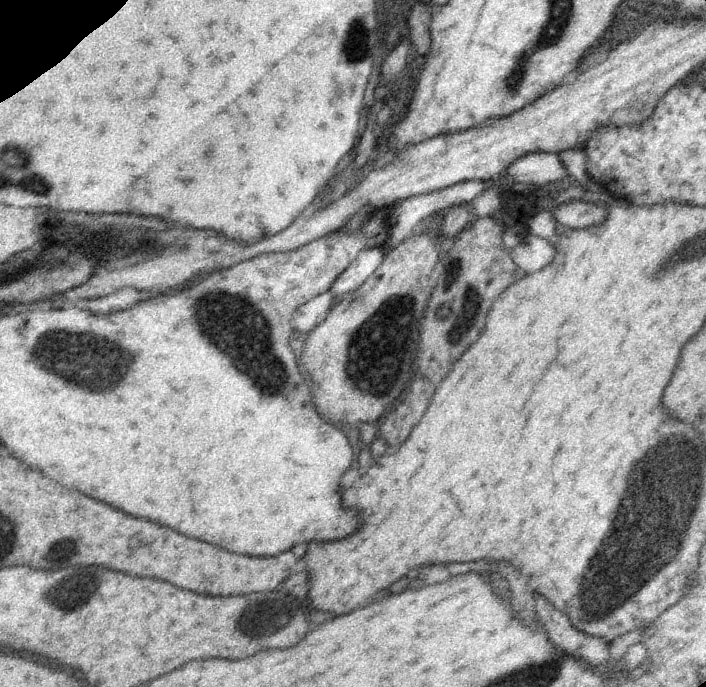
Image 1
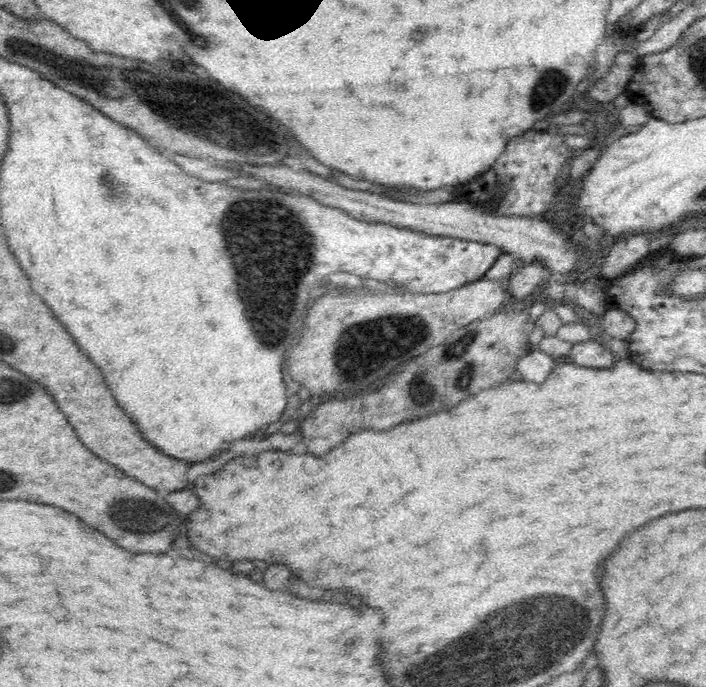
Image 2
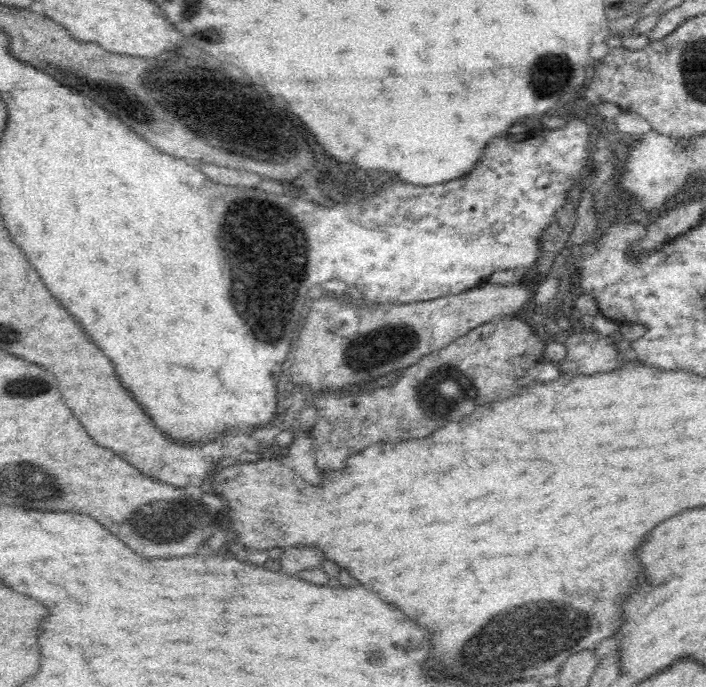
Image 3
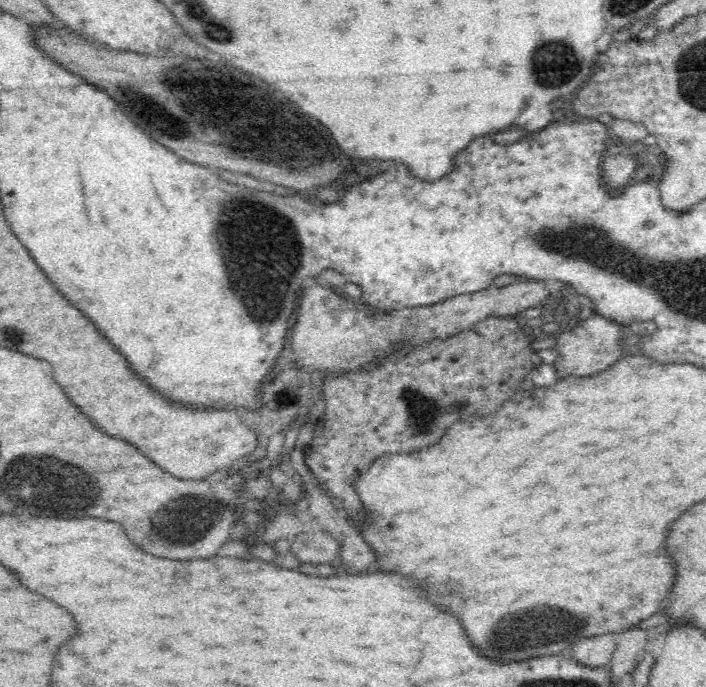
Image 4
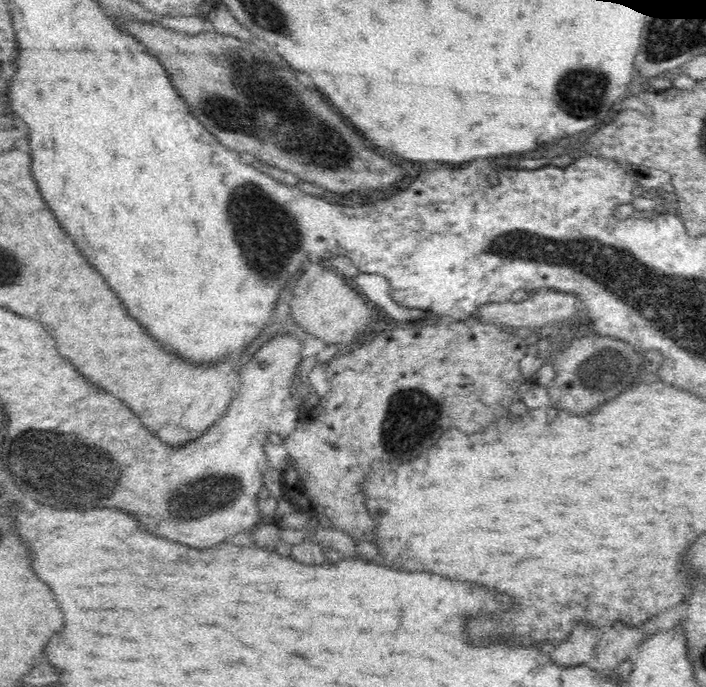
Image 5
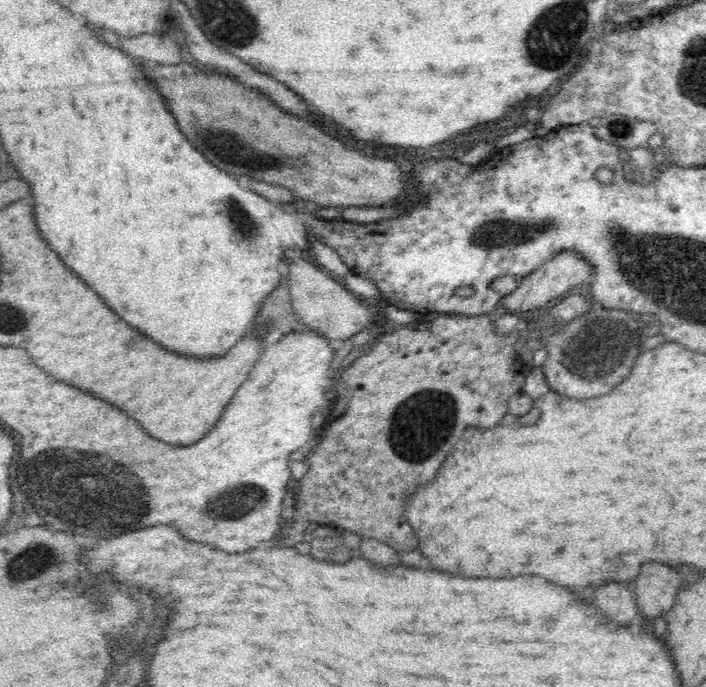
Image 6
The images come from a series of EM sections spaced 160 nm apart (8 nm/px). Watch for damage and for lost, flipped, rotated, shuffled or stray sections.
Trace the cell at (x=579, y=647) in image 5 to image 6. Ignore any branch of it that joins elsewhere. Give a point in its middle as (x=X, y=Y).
(x=618, y=602)

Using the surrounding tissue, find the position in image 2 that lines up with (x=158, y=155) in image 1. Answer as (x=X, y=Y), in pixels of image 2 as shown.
(x=311, y=87)

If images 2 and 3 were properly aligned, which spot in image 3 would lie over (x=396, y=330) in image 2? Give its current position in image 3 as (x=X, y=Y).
(x=394, y=338)

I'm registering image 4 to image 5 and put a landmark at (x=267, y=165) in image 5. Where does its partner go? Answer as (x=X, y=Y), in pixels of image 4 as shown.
(x=251, y=178)

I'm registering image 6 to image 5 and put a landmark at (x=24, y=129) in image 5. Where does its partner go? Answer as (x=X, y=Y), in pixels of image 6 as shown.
(x=13, y=174)

